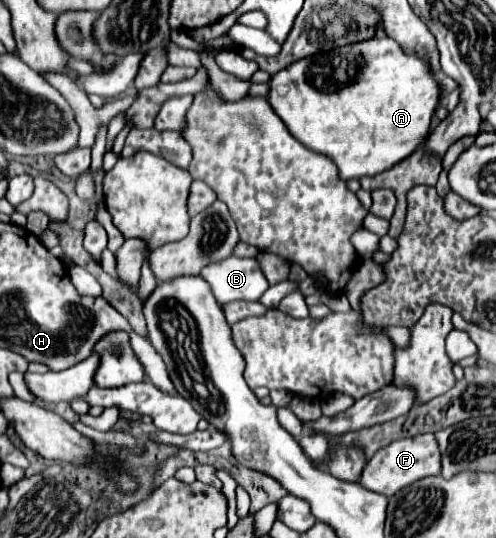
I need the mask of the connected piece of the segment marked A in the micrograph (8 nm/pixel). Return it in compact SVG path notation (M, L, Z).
M372 36L368 40L348 44L334 52L334 60L326 54L314 54L292 62L270 80L268 102L288 126L290 134L306 148L330 156L342 180L376 176L408 158L432 132L432 118L442 100L442 86L430 64L420 56L406 54L400 44L388 36Z

